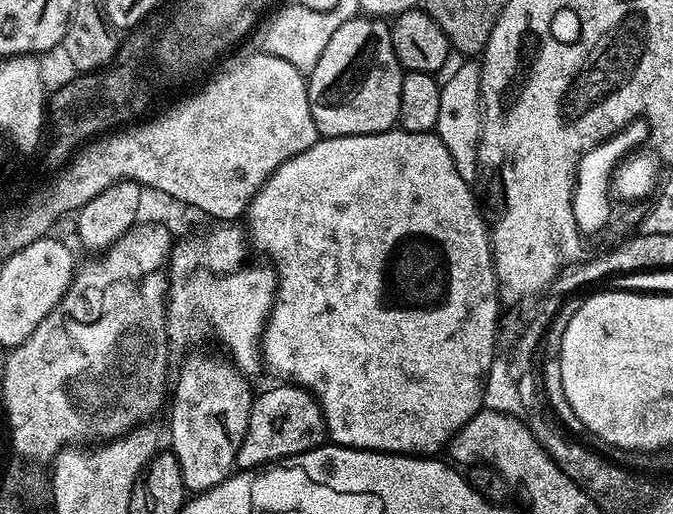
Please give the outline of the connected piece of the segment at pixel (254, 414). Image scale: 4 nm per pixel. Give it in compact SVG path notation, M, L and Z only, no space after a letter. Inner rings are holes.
M291 382L277 385L277 388L268 388L253 399L250 422L242 438L242 446L238 446L237 469L255 470L277 462L287 462L291 456L309 452L325 443L324 415L316 397Z

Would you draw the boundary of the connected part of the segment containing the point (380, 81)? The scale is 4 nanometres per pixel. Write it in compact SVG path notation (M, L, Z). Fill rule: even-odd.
M361 14L342 22L330 38L318 66L307 73L310 114L321 137L369 136L397 127L405 69L394 54L389 21Z

